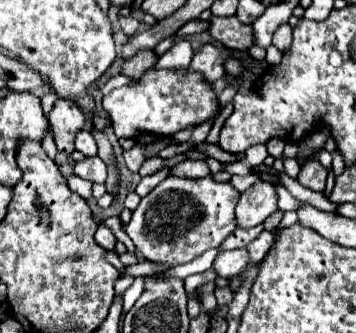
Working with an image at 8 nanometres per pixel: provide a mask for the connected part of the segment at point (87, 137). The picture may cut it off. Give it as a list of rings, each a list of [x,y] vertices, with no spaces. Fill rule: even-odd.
[[[83,129],[83,131],[77,135],[75,147],[77,147],[77,151],[81,151],[85,157],[97,155],[97,145],[95,145],[95,141],[93,141],[93,137],[91,137],[91,133],[89,133],[87,129]]]

